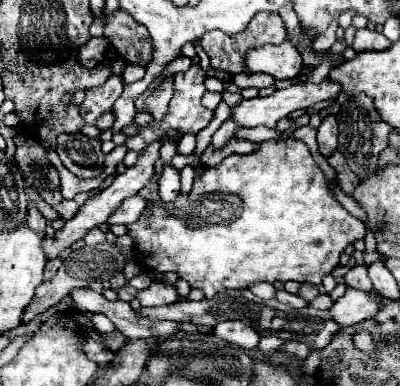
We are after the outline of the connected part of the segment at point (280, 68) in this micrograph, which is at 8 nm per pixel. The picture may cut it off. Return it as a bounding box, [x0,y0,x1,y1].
[246,41,302,79]

